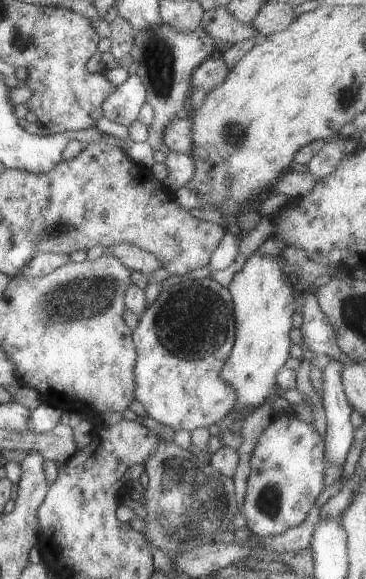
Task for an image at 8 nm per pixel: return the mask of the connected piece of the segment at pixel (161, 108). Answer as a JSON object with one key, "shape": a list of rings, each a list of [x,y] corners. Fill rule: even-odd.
{"shape":[[[160,21],[156,27],[146,31],[136,31],[132,45],[133,61],[138,63],[137,74],[147,91],[146,101],[152,106],[154,116],[149,124],[148,145],[153,151],[164,147],[164,129],[184,108],[186,97],[192,92],[192,78],[196,68],[210,57],[218,44],[202,27],[202,23],[192,33],[180,33],[178,29]]]}

